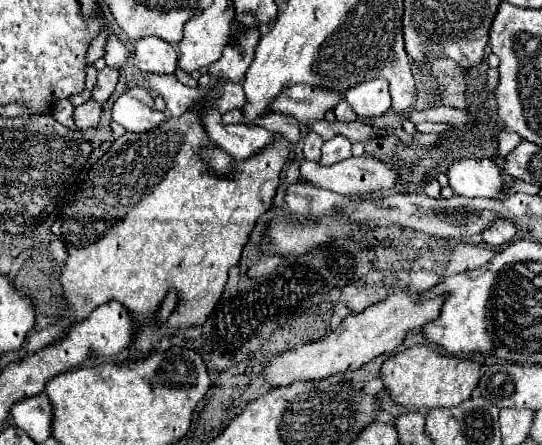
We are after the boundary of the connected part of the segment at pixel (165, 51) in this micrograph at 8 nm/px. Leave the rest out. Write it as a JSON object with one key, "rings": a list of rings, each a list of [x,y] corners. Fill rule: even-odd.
{"rings":[[[142,38],[134,46],[134,66],[144,74],[174,74],[178,54],[160,38]]]}

